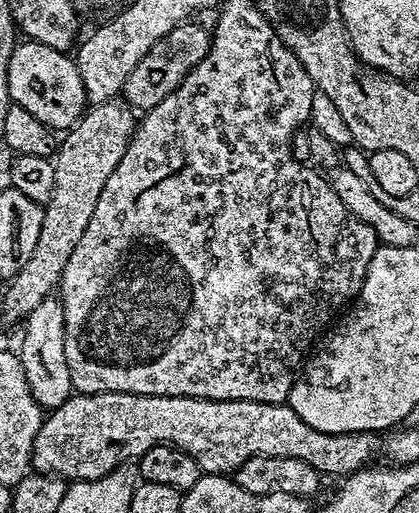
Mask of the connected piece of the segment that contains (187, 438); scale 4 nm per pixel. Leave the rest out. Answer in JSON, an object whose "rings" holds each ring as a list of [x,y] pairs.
{"rings":[[[74,393],[59,408],[44,415],[33,445],[32,469],[39,474],[56,474],[58,478],[86,482],[102,478],[124,467],[132,460],[140,460],[156,446],[176,446],[191,456],[202,472],[232,475],[247,460],[255,456],[287,456],[311,464],[318,474],[348,476],[366,469],[374,461],[372,433],[328,434],[311,428],[287,404],[252,402],[251,400],[223,400],[212,402],[206,398],[172,398],[171,396],[143,396],[142,394],[79,394]]]}

